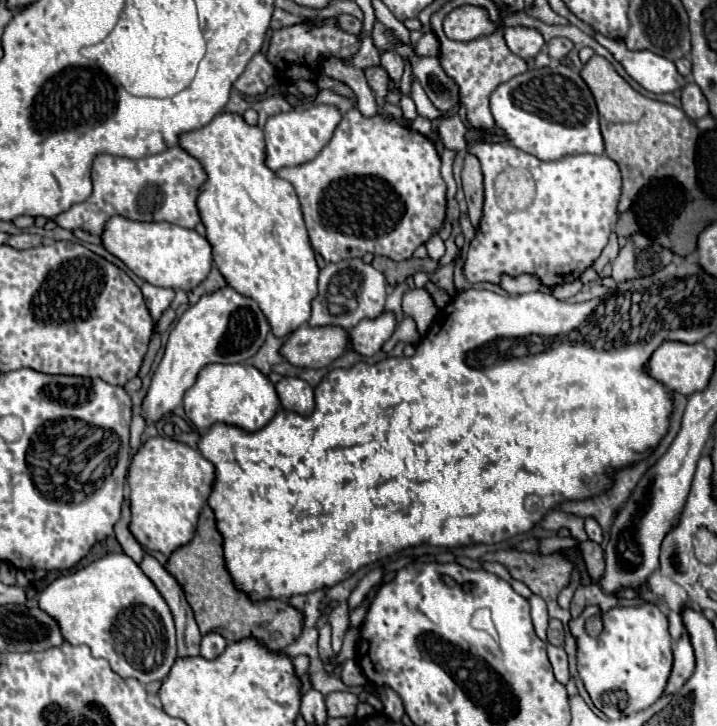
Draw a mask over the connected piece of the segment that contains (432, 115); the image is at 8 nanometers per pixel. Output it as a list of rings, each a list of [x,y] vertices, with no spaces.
[[[413,80],[413,94],[411,94],[413,102],[415,102],[415,108],[417,108],[417,114],[429,122],[435,122],[439,118],[445,116],[445,112],[439,112],[431,100],[427,100],[427,94],[423,92],[423,88],[417,84],[417,80]]]

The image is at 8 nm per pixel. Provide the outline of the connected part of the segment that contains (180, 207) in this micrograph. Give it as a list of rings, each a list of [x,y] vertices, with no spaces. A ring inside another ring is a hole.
[[[173,146],[161,154],[145,156],[139,160],[101,154],[93,162],[91,196],[83,202],[73,204],[67,212],[59,214],[55,222],[61,228],[67,228],[67,230],[81,228],[97,236],[101,234],[103,224],[115,214],[125,216],[129,220],[169,222],[181,228],[195,228],[201,220],[195,200],[199,194],[199,186],[205,182],[205,178],[207,176],[201,164],[179,146]]]

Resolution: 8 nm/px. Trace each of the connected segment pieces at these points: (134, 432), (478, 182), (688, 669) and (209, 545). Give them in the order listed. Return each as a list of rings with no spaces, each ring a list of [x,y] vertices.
[[[135,412],[133,420],[131,420],[131,454],[135,454],[139,444],[141,444],[143,428],[145,428],[145,418],[139,412]]]
[[[465,154],[461,180],[463,180],[465,200],[469,206],[469,218],[471,218],[473,226],[477,226],[479,216],[481,216],[481,208],[483,208],[483,176],[481,176],[479,160],[473,154]]]
[[[683,634],[673,644],[673,670],[671,670],[671,676],[667,680],[667,688],[665,688],[663,696],[669,696],[675,690],[679,690],[685,684],[685,680],[693,674],[693,668],[695,668],[693,648],[691,648],[691,642],[689,642],[687,634]]]
[[[207,506],[199,514],[193,540],[177,548],[169,556],[165,568],[167,572],[175,576],[175,580],[179,580],[181,588],[185,590],[185,600],[191,604],[191,610],[195,612],[195,620],[203,636],[209,632],[217,632],[227,642],[239,642],[243,638],[253,638],[261,646],[269,648],[271,652],[279,652],[301,634],[303,614],[299,610],[279,600],[263,600],[259,604],[251,602],[247,594],[239,592],[233,586],[225,570],[225,562],[223,562],[221,534],[215,528],[215,518],[213,518],[211,508]]]

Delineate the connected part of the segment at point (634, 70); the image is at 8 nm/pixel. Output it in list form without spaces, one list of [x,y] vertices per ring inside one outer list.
[[[603,34],[593,36],[601,46],[605,46],[613,58],[625,68],[625,72],[645,90],[663,94],[675,92],[685,86],[685,78],[679,76],[675,64],[663,56],[649,50],[629,50],[623,40],[611,40]]]

